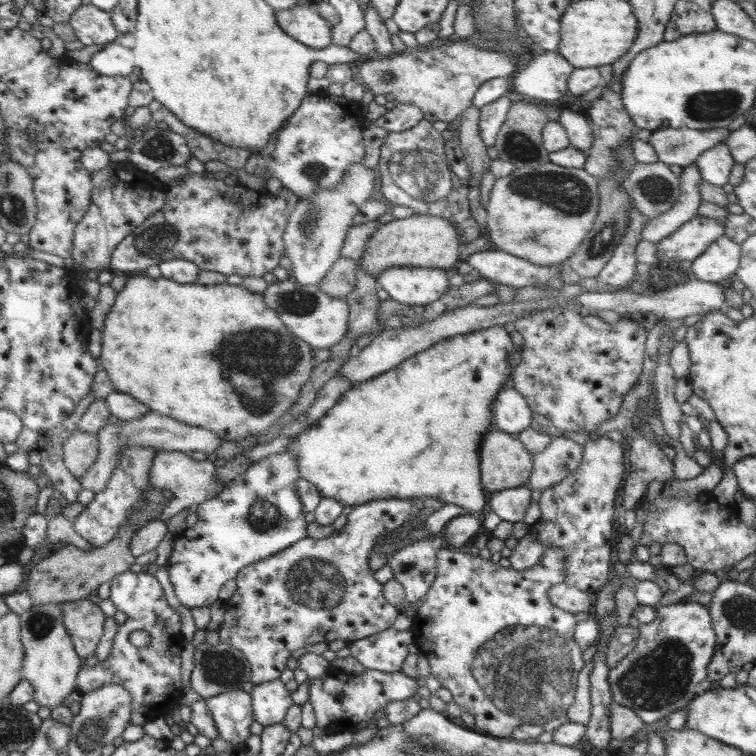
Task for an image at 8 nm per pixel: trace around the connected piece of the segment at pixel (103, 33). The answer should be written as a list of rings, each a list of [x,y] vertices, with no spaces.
[[[92,4],[80,5],[71,15],[69,24],[84,46],[106,44],[118,36],[110,14]]]

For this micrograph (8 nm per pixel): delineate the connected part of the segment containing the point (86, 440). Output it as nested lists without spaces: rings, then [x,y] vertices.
[[[78,428],[64,442],[63,461],[66,468],[77,478],[86,474],[98,456],[98,438],[85,434]]]

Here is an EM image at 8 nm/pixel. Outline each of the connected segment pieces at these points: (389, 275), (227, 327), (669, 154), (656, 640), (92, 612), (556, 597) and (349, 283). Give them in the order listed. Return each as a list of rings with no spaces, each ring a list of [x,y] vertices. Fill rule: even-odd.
[[[390,266],[378,274],[379,288],[388,292],[390,299],[402,304],[428,305],[448,292],[450,282],[444,269],[414,266]]]
[[[142,274],[130,278],[124,285],[123,290],[117,293],[115,303],[104,320],[99,339],[101,340],[101,344],[99,344],[101,356],[98,359],[98,369],[106,370],[108,377],[113,382],[115,391],[136,398],[149,411],[208,430],[216,434],[220,441],[239,442],[245,438],[252,440],[268,433],[269,429],[283,419],[282,416],[300,398],[302,386],[310,379],[312,370],[316,365],[312,347],[302,338],[294,335],[282,323],[274,309],[266,307],[262,293],[254,293],[241,285],[232,285],[227,282],[215,285],[201,285],[198,282],[178,284],[178,282],[164,277],[154,279]]]
[[[693,128],[653,131],[649,143],[654,147],[659,161],[668,165],[686,167],[694,165],[700,154],[722,143],[730,136],[730,129],[694,130]]]
[[[693,601],[660,606],[656,618],[648,624],[640,623],[638,629],[640,636],[635,648],[610,669],[608,682],[613,702],[632,709],[645,723],[658,725],[673,712],[689,710],[688,703],[699,693],[702,680],[708,678],[708,663],[716,647],[716,634],[708,606]]]
[[[94,598],[62,603],[62,622],[79,658],[95,654],[103,636],[105,618]]]
[[[565,582],[552,586],[548,592],[548,599],[554,606],[574,614],[577,612],[592,614],[594,608],[594,594],[575,586],[568,586]]]
[[[341,256],[322,277],[318,287],[329,297],[342,299],[355,289],[356,280],[356,261]]]

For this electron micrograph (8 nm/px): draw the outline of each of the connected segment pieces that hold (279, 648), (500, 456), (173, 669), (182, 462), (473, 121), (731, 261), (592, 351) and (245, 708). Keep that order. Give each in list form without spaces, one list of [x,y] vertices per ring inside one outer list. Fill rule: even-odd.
[[[385,499],[363,503],[354,507],[347,516],[346,525],[329,537],[314,539],[306,536],[284,550],[238,571],[236,592],[223,602],[225,621],[221,622],[218,630],[220,641],[244,653],[250,663],[249,680],[252,683],[279,679],[287,668],[290,654],[295,650],[323,641],[328,644],[339,640],[350,644],[392,627],[401,610],[386,602],[383,584],[374,579],[375,571],[368,564],[369,558],[378,540],[402,526],[411,514],[420,515],[422,509],[421,500]]]
[[[494,430],[482,439],[480,472],[482,486],[491,493],[524,486],[533,469],[533,455],[516,436]]]
[[[128,570],[117,574],[110,580],[110,584],[109,599],[117,610],[124,612],[128,618],[118,625],[108,658],[98,661],[92,667],[82,665],[77,674],[77,691],[83,696],[106,684],[122,686],[132,698],[130,724],[143,726],[149,720],[156,720],[160,716],[165,718],[173,708],[181,704],[181,652],[186,644],[181,631],[182,617],[168,605],[164,590],[152,574]],[[134,630],[148,632],[150,643],[145,648],[137,648],[130,643],[130,634]]]
[[[162,449],[157,451],[156,457],[152,459],[152,465],[150,465],[150,486],[161,491],[170,490],[174,494],[174,498],[165,507],[159,518],[167,522],[167,520],[187,510],[192,505],[200,505],[210,498],[215,498],[224,487],[224,484],[214,480],[216,467],[214,462],[208,459],[191,459],[187,453]]]
[[[470,105],[461,114],[460,129],[457,130],[457,139],[460,141],[464,161],[470,170],[469,186],[480,186],[480,180],[484,172],[488,172],[491,159],[486,153],[487,146],[480,138],[479,132],[479,108]]]
[[[726,235],[721,236],[692,261],[693,278],[715,283],[731,278],[739,266],[740,257],[741,245]]]
[[[550,308],[550,310],[540,310],[540,312],[534,312],[534,314],[526,314],[524,318],[518,318],[518,320],[514,322],[514,328],[522,334],[524,343],[521,348],[520,363],[513,368],[513,373],[510,377],[510,380],[514,383],[513,388],[527,401],[532,412],[546,416],[558,430],[573,431],[575,433],[581,433],[583,430],[585,433],[588,433],[588,435],[592,435],[593,430],[601,426],[602,422],[607,422],[610,418],[618,414],[624,396],[631,390],[630,388],[632,388],[632,386],[636,385],[636,382],[643,372],[643,355],[646,354],[645,342],[647,332],[633,320],[621,317],[614,324],[610,324],[593,313],[588,316],[581,316],[579,312],[570,310],[570,308]]]
[[[242,689],[231,690],[206,698],[204,701],[212,714],[218,737],[235,747],[243,745],[251,735],[251,694]]]

